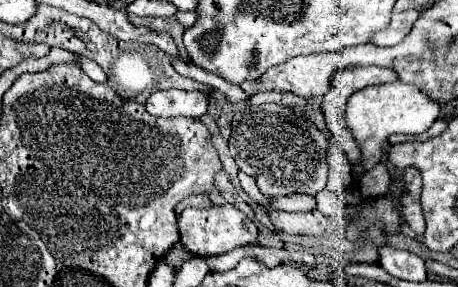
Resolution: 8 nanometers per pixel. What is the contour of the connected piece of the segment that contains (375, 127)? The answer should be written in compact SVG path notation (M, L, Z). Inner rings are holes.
M404 81L356 91L348 101L346 121L364 155L364 161L360 165L366 171L372 169L380 161L382 147L390 135L396 135L396 133L398 135L420 135L432 127L438 115L440 115L440 103L434 101L424 91L418 91L416 85L404 83Z

